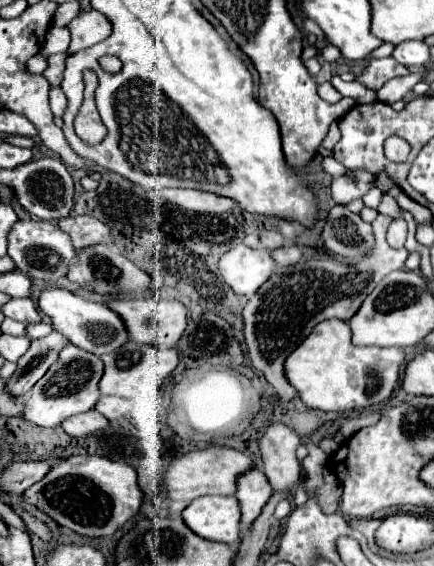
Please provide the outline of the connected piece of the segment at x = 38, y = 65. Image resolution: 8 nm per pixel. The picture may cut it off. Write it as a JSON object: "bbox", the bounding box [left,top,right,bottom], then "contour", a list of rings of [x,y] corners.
{"bbox":[27,53,47,73],"contour":[[[37,53],[35,57],[31,57],[31,59],[27,61],[27,69],[29,69],[31,73],[43,73],[43,69],[47,69],[47,55]]]}

